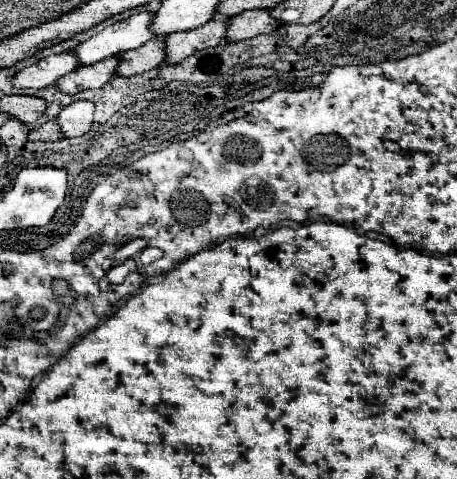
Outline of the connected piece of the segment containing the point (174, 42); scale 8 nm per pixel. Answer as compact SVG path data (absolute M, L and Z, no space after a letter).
M209 20L205 26L199 26L195 30L185 32L173 32L165 36L165 48L167 48L167 62L183 62L191 54L217 46L227 36L229 20Z

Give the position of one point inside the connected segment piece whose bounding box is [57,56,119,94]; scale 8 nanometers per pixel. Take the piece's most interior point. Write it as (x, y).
(97, 75)

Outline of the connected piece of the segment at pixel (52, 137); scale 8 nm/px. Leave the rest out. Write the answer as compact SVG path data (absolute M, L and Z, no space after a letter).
M45 122L39 128L29 132L29 140L43 140L43 142L55 142L61 138L61 130L57 122Z

